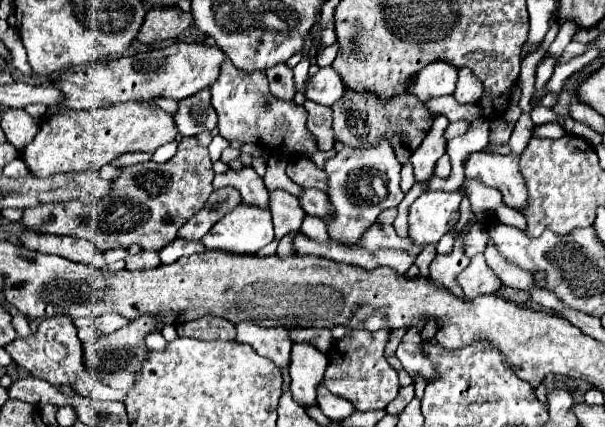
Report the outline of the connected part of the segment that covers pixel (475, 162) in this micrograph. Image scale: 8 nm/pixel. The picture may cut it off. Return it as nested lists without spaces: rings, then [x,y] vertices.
[[[475,151],[467,157],[465,175],[469,179],[477,179],[489,187],[495,187],[503,193],[503,201],[521,209],[527,203],[525,181],[517,167],[517,155],[499,155],[491,151]]]

